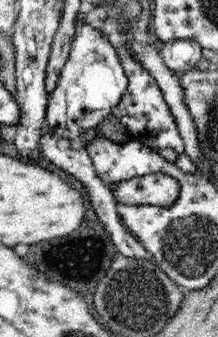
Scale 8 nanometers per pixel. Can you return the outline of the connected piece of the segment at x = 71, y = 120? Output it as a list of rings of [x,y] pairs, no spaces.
[[[77,21],[69,57],[48,97],[45,125],[49,134],[67,140],[79,139],[103,121],[113,107],[117,107],[127,87],[128,79],[118,61],[117,50],[106,41],[106,37],[100,37],[85,23]]]

